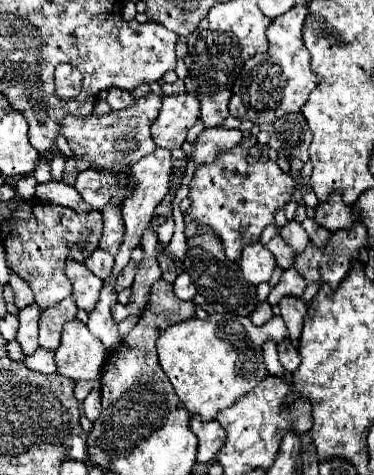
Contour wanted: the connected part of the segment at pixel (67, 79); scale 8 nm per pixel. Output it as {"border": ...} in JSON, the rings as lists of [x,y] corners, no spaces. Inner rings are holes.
{"border":[[[72,65],[56,67],[56,93],[62,99],[75,99],[82,89],[82,75]]]}

